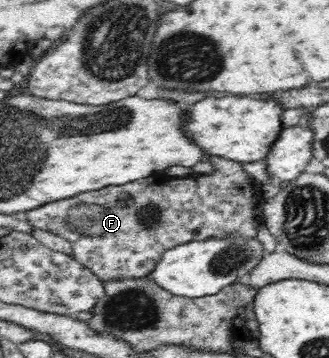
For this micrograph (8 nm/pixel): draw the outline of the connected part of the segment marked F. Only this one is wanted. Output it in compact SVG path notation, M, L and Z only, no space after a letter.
M209 156L208 161L213 169L205 175L193 172L186 178L169 178L155 174L123 186L100 188L71 198L56 200L27 211L23 216L34 228L51 231L70 241L72 255L101 280L145 278L155 268L163 253L170 248L207 239L255 239L258 234L257 228L265 225L262 214L265 196L262 186L245 171L244 163L220 156Z

